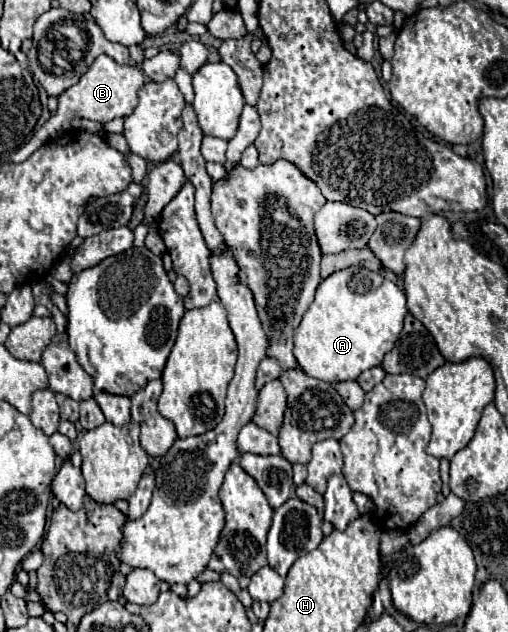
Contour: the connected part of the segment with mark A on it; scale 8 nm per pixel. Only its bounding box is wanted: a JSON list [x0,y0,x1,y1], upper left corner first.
[295,266,407,384]

